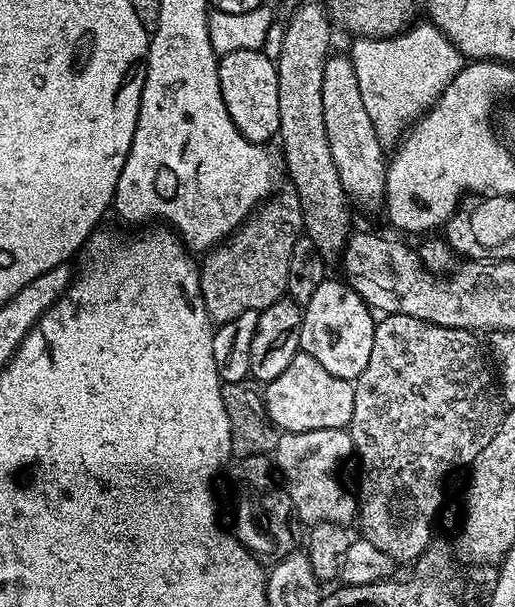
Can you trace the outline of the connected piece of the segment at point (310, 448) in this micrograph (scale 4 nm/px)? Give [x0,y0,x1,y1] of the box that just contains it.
[272,427,360,527]

